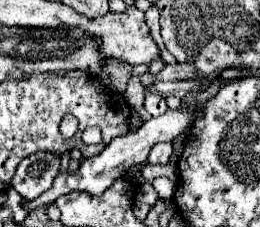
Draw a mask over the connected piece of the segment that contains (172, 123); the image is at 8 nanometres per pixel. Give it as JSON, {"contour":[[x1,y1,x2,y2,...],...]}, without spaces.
{"contour":[[190,103,190,105,182,105,178,109,168,109,164,115,152,117,150,121,146,121,138,131,128,133,124,137,116,137,116,141,112,141,100,155,90,157,88,161,82,161,82,165,76,173,58,175,54,179,54,185,40,197,42,205,50,205,50,203,54,203,56,197,72,193,72,191,82,191,82,193,88,193,88,195,104,193,128,167,132,167,134,163,144,163,146,157,148,157,148,151,154,143,158,143,158,141,172,143,178,135,186,133,192,127,192,121,196,119,198,109,200,109,200,103]]}

